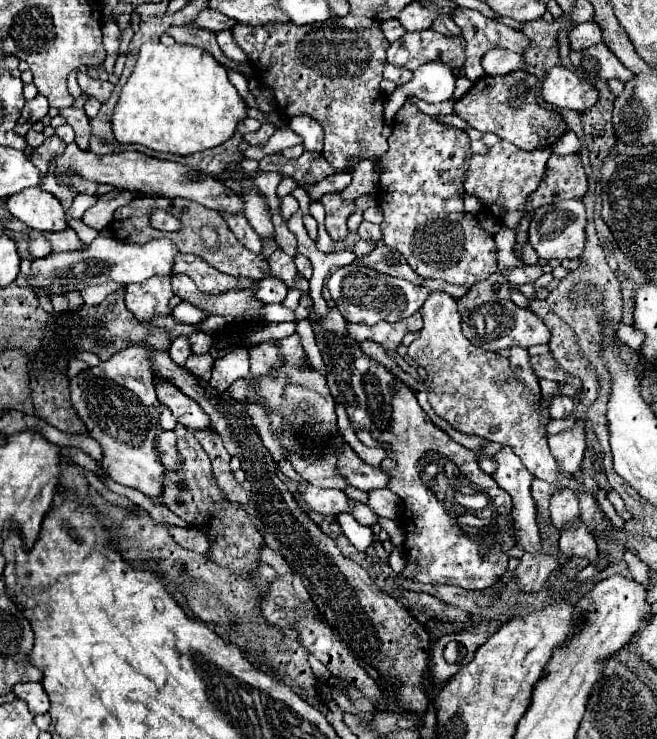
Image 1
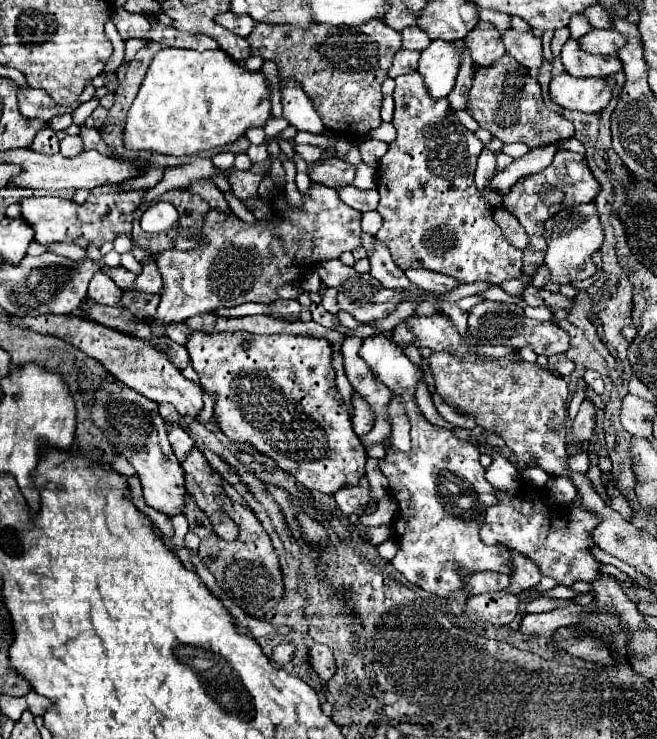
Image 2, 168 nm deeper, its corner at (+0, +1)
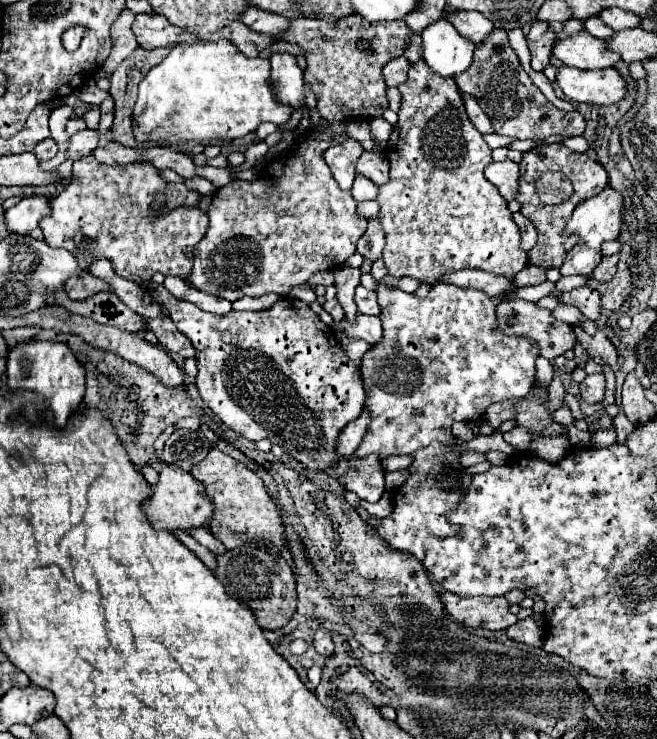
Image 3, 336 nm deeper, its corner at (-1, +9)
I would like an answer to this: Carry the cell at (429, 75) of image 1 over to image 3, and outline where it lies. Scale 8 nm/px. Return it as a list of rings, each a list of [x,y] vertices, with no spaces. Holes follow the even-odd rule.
[[[444,17],[428,25],[420,37],[424,59],[434,73],[454,77],[470,67],[476,45],[472,45],[472,41],[466,37],[460,37],[460,33],[456,33],[456,29]]]

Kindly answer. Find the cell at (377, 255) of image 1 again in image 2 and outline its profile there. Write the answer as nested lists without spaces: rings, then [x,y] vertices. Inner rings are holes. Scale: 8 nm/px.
[[[405,269],[403,271],[405,277],[419,289],[423,291],[431,291],[431,293],[445,293],[451,291],[459,285],[459,281],[455,281],[453,277],[435,273],[435,271],[425,271],[425,269]]]

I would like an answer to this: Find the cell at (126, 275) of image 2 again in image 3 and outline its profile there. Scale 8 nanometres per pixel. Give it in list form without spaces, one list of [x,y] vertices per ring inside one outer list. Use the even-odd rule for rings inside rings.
[[[150,283],[152,297],[170,311],[170,319],[196,347],[198,377],[196,387],[202,401],[222,419],[224,425],[234,429],[246,439],[270,439],[280,445],[288,455],[296,457],[310,471],[326,471],[336,465],[336,441],[346,423],[354,421],[366,401],[360,369],[342,351],[334,331],[320,321],[306,301],[282,297],[264,311],[230,311],[226,315],[212,315],[202,311],[190,301],[178,301],[164,285]]]

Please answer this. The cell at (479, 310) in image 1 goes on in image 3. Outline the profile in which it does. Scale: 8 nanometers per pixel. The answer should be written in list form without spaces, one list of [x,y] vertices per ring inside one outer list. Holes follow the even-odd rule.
[[[510,299],[510,301],[502,301],[496,309],[498,313],[498,323],[500,323],[500,331],[506,335],[526,335],[532,337],[538,345],[540,345],[540,353],[542,357],[554,361],[558,355],[564,355],[566,351],[574,349],[576,345],[576,335],[574,329],[564,323],[558,321],[550,309],[540,309],[534,303],[522,301],[522,299]]]

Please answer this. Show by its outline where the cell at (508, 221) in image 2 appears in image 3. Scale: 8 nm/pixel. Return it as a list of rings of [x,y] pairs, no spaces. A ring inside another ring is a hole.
[[[514,213],[514,223],[518,225],[518,229],[522,233],[522,249],[530,251],[536,245],[536,229],[534,229],[534,225],[526,217],[522,217],[520,213]]]

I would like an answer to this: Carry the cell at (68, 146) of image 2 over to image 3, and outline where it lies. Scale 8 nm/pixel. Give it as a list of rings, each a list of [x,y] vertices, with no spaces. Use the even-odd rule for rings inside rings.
[[[92,129],[78,131],[76,135],[72,135],[72,143],[70,143],[70,149],[68,149],[68,157],[72,161],[76,161],[80,157],[92,155],[94,149],[98,147],[98,139],[100,139],[100,131],[92,131]]]

